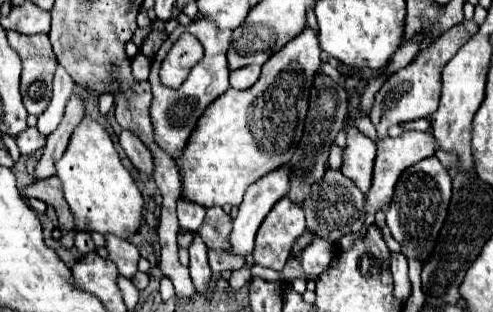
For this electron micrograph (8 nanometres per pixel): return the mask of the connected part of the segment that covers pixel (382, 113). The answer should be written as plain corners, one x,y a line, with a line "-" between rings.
465,20
463,24
457,24
455,28
451,28
451,32
445,32
441,40
435,40
435,44
427,48
427,52
423,52
419,60
413,60
409,66
389,76
387,84
383,84
383,88
377,92
373,108
369,110
369,118
377,130
377,142
387,138
387,132
393,124
405,124
411,120
429,118
437,110
439,92
441,92
441,70
475,32
477,32
477,24
473,20

